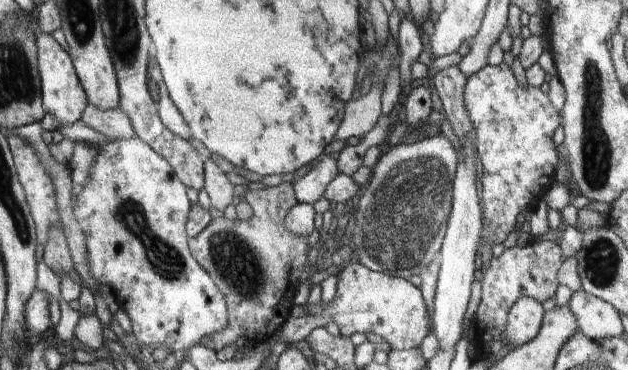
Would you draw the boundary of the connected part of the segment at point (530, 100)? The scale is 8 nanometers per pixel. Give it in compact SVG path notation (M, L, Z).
M505 62L497 66L486 65L481 71L468 77L463 99L467 113L471 115L471 123L475 127L477 152L480 166L483 167L483 175L481 175L483 227L481 227L478 247L480 256L479 250L485 247L492 248L496 243L503 243L509 237L509 233L515 229L517 215L530 214L535 203L541 201L549 186L554 183L559 154L553 134L561 124L561 117L557 109L551 105L548 95L540 88L531 85L520 86L513 75L513 69Z

